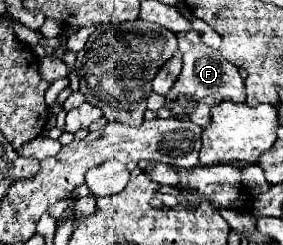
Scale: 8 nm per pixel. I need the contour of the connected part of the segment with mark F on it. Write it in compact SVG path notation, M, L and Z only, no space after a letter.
M182 33L180 35L180 55L184 59L182 73L170 93L166 95L166 103L158 111L158 117L174 117L174 119L184 119L192 121L200 127L210 125L210 107L232 101L232 103L244 103L246 101L246 89L244 89L244 79L240 77L240 71L236 65L228 63L218 51L212 47L204 45L198 41L198 33Z

